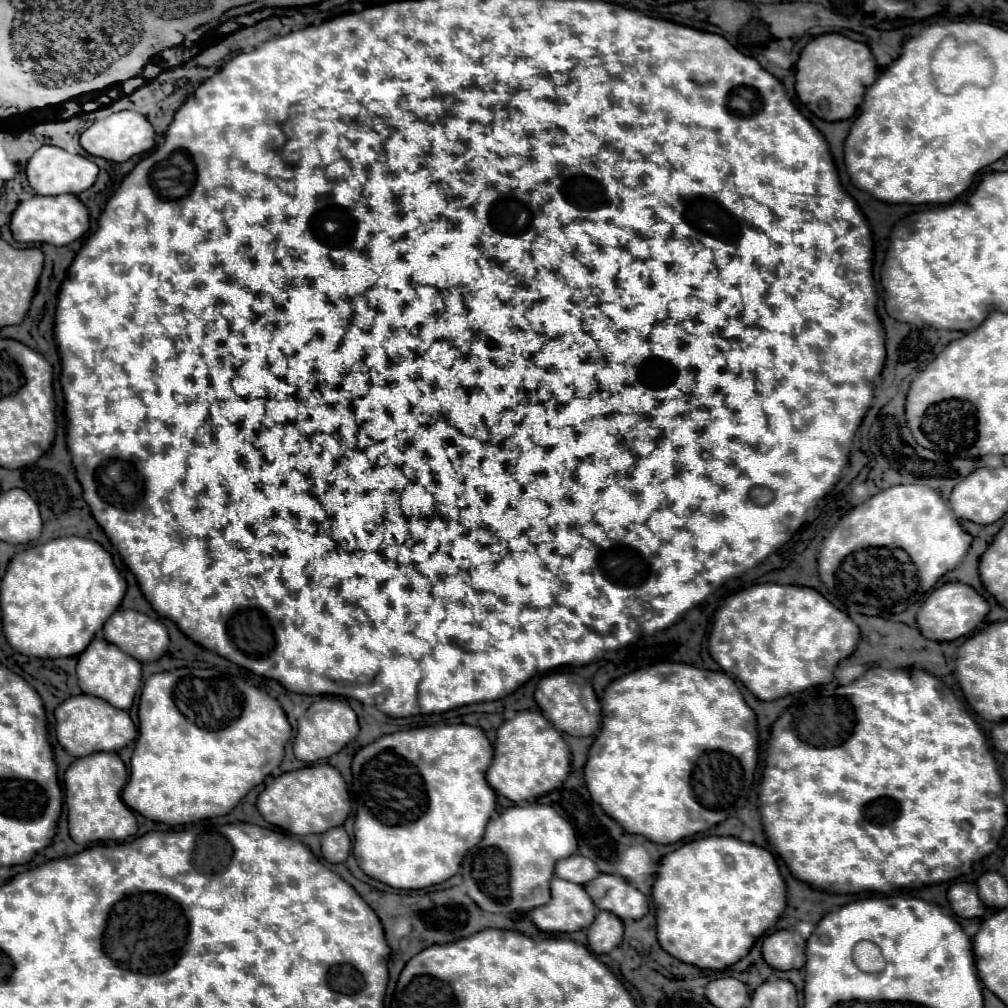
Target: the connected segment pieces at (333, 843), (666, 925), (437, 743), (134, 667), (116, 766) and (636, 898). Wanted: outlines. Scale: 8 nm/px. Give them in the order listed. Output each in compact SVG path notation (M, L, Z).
M331 828L321 836L321 854L329 864L345 862L351 852L351 840L345 828Z
M707 836L683 844L661 860L653 884L656 906L656 934L659 944L685 964L721 970L745 958L759 936L763 936L785 908L785 882L769 850L733 836Z
M463 723L401 730L361 748L351 766L351 792L357 808L353 854L359 868L367 876L397 890L423 890L455 876L465 852L481 842L491 812L495 810L495 792L485 780L491 760L493 746L483 730Z
M93 640L89 648L85 648L85 652L81 652L79 656L76 676L83 694L97 696L115 708L129 710L141 689L141 662L133 660L133 656L121 652L115 644L109 644L107 640Z
M95 752L77 758L63 776L65 804L69 810L69 836L77 844L125 840L137 834L135 814L123 804L121 790L127 782L127 768L115 752Z
M599 874L583 888L599 910L613 912L621 920L641 920L649 912L647 898L621 876Z

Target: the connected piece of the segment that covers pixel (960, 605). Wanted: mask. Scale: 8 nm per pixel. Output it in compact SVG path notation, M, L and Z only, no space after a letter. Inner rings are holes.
M947 582L935 588L927 596L927 600L917 612L917 626L927 640L935 640L935 642L947 640L949 642L949 640L957 640L961 636L971 634L983 622L987 612L989 612L989 604L971 586L961 584L961 582Z

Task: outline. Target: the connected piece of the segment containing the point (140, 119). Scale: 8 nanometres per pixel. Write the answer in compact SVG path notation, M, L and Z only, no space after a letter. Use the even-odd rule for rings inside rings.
M123 110L107 116L105 120L95 120L83 134L81 134L81 146L91 154L99 156L111 162L127 162L131 156L143 154L151 150L155 144L155 132L149 120L133 110Z

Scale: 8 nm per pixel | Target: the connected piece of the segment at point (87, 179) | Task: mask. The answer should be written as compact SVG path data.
M41 146L29 158L29 164L27 164L29 186L41 196L55 196L55 194L75 194L77 196L83 190L93 186L97 174L99 174L99 168L95 162L79 154L69 154L57 146Z

